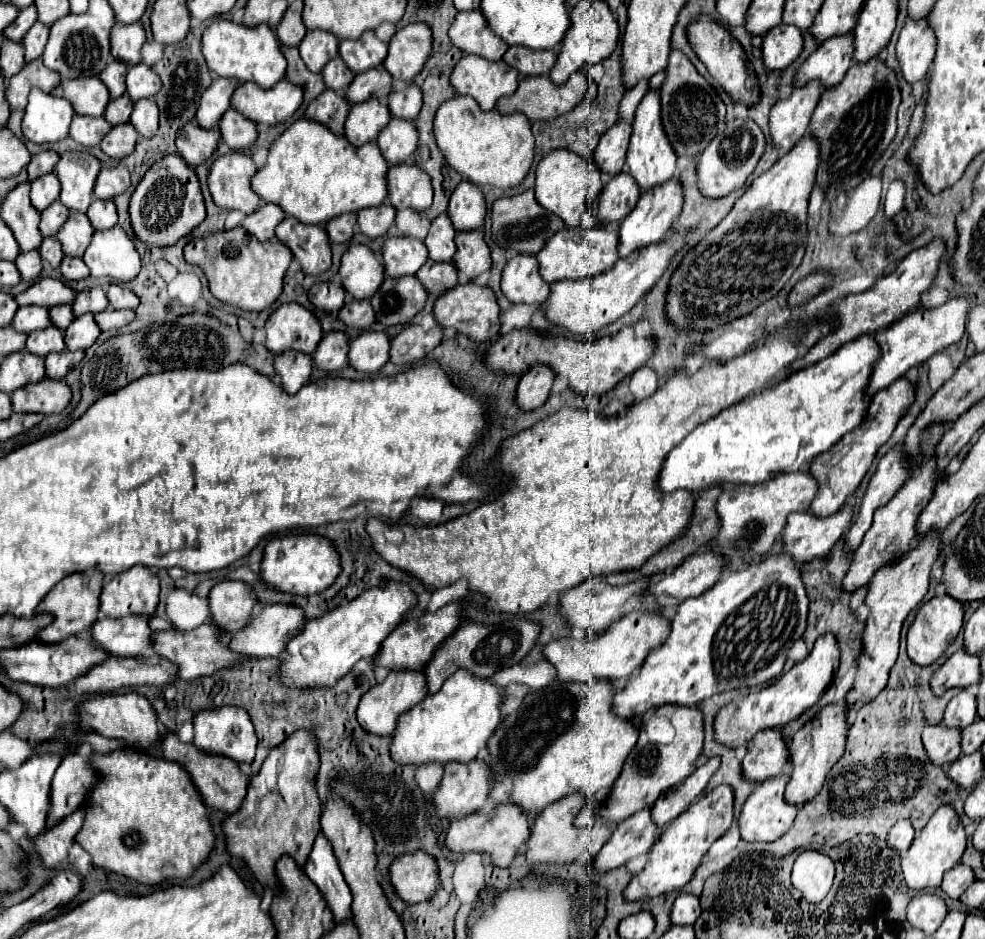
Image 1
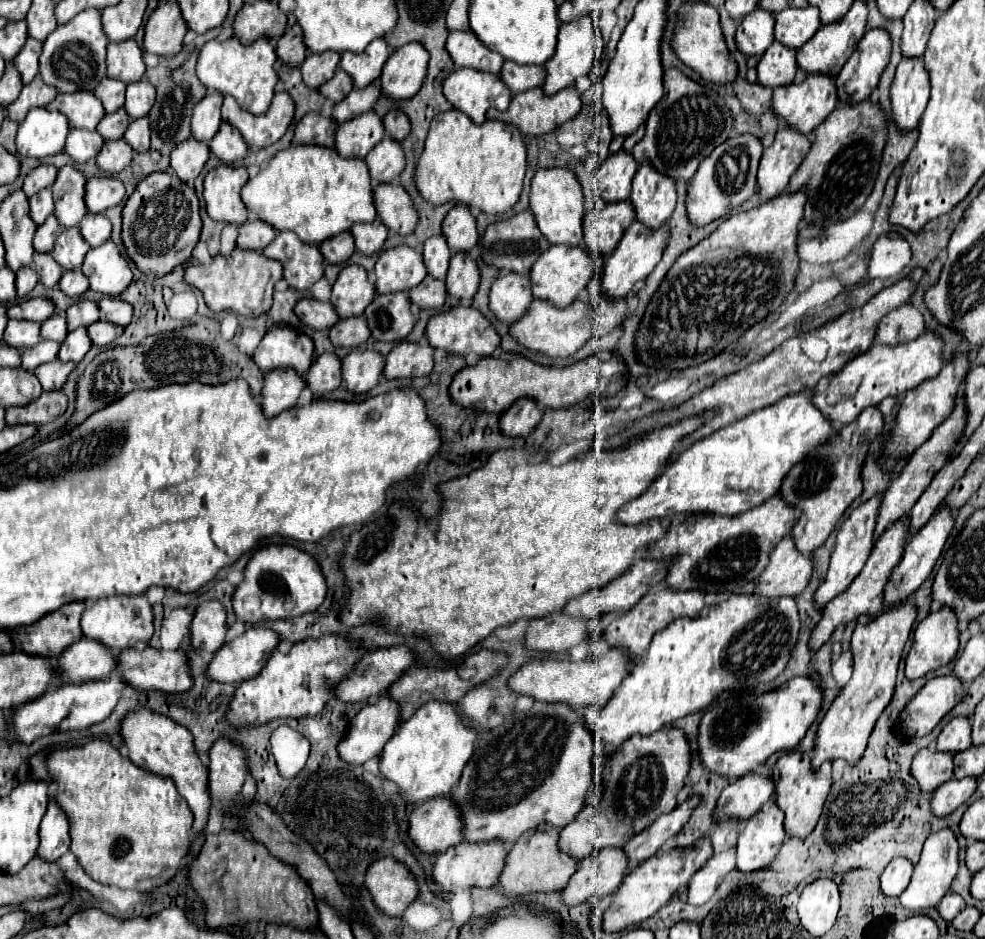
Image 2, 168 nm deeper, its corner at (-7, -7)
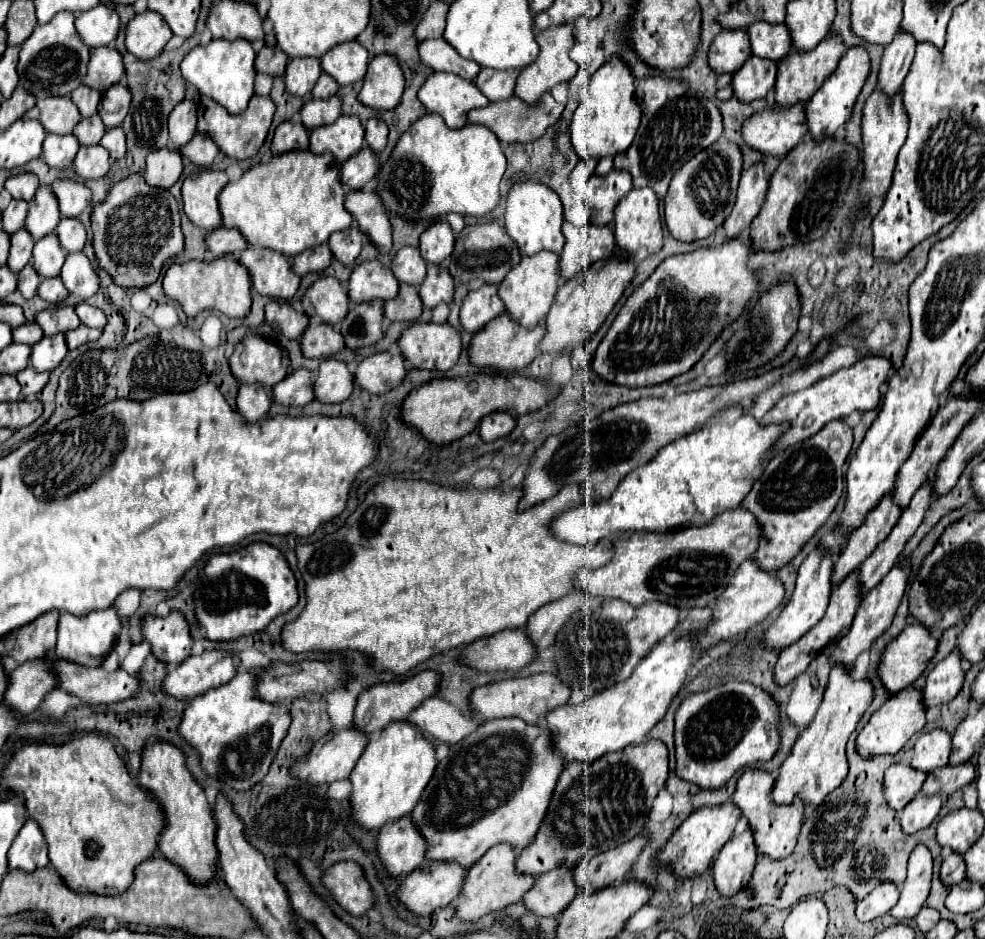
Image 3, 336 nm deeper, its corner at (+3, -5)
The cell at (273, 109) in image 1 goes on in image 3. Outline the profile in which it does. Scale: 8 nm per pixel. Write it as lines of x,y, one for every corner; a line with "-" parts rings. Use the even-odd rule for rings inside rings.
202,96
198,102
198,132
214,136
216,144
220,146
220,150
226,156
232,156
238,160
252,158
260,150
260,146
264,144
264,140
268,136
274,112
276,112
276,104
272,102
270,96
254,96
250,100
248,108
236,116
228,114
226,108
220,108
220,104
216,104
210,96

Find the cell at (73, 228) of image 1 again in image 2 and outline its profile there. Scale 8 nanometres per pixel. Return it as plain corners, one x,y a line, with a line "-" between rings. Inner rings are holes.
70,228
70,230
60,232
50,254
64,270
80,270
82,258
86,256
88,250
90,250
90,246
86,246
86,242
82,242
78,228

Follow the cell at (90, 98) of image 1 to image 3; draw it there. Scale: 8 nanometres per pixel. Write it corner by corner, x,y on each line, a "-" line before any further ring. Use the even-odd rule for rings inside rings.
50,96
38,100
36,108
40,110
38,120
46,128
46,132
70,134
82,120
80,110
76,110
76,104
72,104
70,96

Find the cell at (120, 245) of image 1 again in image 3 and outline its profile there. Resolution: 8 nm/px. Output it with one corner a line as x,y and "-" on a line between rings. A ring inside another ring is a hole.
72,252
66,256
60,278
68,292
76,294
80,300
88,300
100,290
98,268
88,260
84,252

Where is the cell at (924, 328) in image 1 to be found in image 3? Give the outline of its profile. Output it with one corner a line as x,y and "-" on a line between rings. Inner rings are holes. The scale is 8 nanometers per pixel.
866,356
866,358
858,360
854,366
850,366
850,368
840,368
834,374
828,374
828,376
820,378
818,382
814,382
808,388
784,396
762,418
762,424
788,420
792,426
790,426
790,430
776,444
776,448
788,448
788,446
792,446
792,444
796,444
800,440
806,440
806,438
814,436
830,420
846,418
854,410
862,410
862,412
874,410
878,406
880,398
882,398
880,386
888,384
888,380
890,380
890,376
894,372
896,370
894,370
892,360
888,360
884,356

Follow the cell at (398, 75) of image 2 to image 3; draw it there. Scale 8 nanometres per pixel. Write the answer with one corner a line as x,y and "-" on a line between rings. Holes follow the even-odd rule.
374,56
368,64
364,86
358,94
360,102
374,110
392,110
400,102
402,92
404,74
400,72
400,64
396,64
396,56

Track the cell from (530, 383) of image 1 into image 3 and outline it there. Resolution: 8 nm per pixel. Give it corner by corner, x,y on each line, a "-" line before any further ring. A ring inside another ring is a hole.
492,412
480,422
480,436
484,442
492,442
508,436
516,428
516,418
508,412

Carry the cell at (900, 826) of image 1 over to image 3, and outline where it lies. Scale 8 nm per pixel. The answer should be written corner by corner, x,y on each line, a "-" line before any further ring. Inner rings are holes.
884,880
884,884
878,884
874,892
870,892
864,900
858,902
858,908
856,908
858,920
868,922
868,920
874,920
876,916
886,914
898,902
898,896
900,896
898,886
892,884
890,880

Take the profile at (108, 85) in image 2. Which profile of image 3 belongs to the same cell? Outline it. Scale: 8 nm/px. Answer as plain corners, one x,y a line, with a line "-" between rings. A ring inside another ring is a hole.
84,84
84,86
80,86
80,88
76,88
72,92
72,100
78,106
82,118
90,118
90,116
94,116
98,112
98,104
102,100
102,92
96,90
96,88
88,88

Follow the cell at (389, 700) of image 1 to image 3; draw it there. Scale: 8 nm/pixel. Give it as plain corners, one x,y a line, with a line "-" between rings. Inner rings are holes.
352,726
344,730
330,732
328,736
320,738
310,754
306,758
298,758
292,766
292,774
310,782
310,784
330,784
334,780
348,778
352,768
356,766
356,760
360,758
360,752
364,752
364,744
368,744
368,736
360,736
360,732
352,732

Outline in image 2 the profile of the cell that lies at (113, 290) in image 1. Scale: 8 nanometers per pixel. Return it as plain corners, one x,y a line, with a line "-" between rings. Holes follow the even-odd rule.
102,298
98,302
98,310
100,310
100,316
112,324
118,324
118,326
128,326
130,320
132,320
132,306
128,302
122,302
118,298

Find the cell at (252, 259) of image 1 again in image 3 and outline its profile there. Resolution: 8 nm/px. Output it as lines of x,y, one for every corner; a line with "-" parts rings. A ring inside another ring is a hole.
234,256
216,258
212,262
190,260
190,262
184,262
184,264
172,264
166,270
166,276
164,276
164,292
166,292
166,296
178,300
182,304
186,316
196,316
202,310
218,310
218,312
222,312
226,316
232,316
232,318
244,318
250,312
250,306
252,306
250,290
252,290
252,282
248,280
248,270

